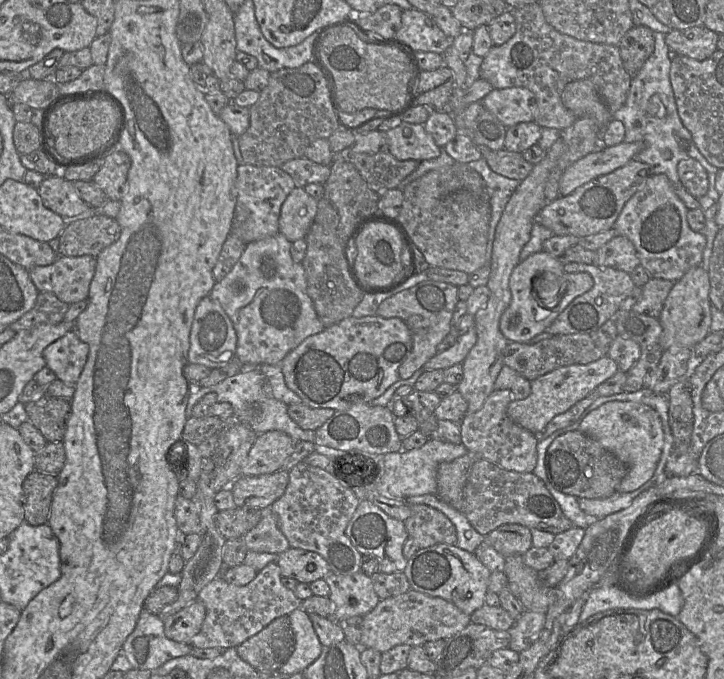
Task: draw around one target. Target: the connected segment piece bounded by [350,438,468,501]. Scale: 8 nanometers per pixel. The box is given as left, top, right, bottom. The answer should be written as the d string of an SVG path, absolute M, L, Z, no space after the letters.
M429 438L420 448L410 451L401 450L395 453L371 454L379 466L379 473L374 481L368 485L355 486L350 482L350 490L361 501L364 497L382 495L394 499L408 499L424 494L436 494L437 469L441 463L451 462L468 453L463 444L452 444L439 438Z

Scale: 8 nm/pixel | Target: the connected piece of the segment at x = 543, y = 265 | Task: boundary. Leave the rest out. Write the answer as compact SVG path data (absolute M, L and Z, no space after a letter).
M542 250L520 261L514 268L509 280L511 302L501 316L499 324L500 331L509 342L529 343L534 337L545 332L559 315L556 311L556 306L559 304L558 298L551 304L552 297L543 298L540 301L533 290L533 279L545 272L550 272L558 278L561 286L565 284L563 266L558 258Z

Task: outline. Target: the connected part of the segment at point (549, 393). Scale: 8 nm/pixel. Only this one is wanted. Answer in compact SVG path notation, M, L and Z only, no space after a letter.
M608 355L588 364L575 364L557 368L530 381L530 395L524 399L513 400L508 405L507 415L516 424L532 433L542 434L555 416L569 410L618 371L617 363Z

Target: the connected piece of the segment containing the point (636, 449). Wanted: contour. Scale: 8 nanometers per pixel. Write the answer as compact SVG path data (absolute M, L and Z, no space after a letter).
M611 401L586 414L579 426L582 433L628 466L628 473L618 487L619 492L633 492L652 478L664 444L662 422L653 408L637 402Z

